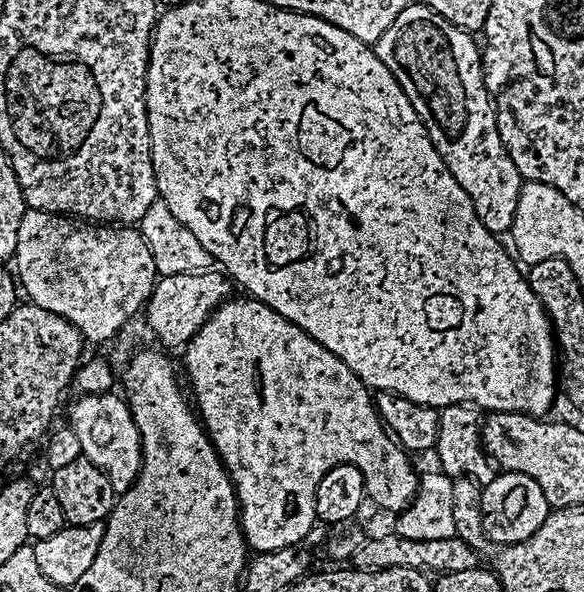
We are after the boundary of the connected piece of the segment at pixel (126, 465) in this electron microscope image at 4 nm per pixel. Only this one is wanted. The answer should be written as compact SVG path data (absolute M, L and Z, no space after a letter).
M117 392L87 393L70 409L68 427L74 433L78 452L105 473L115 494L121 495L134 484L142 469L142 441L127 402Z

